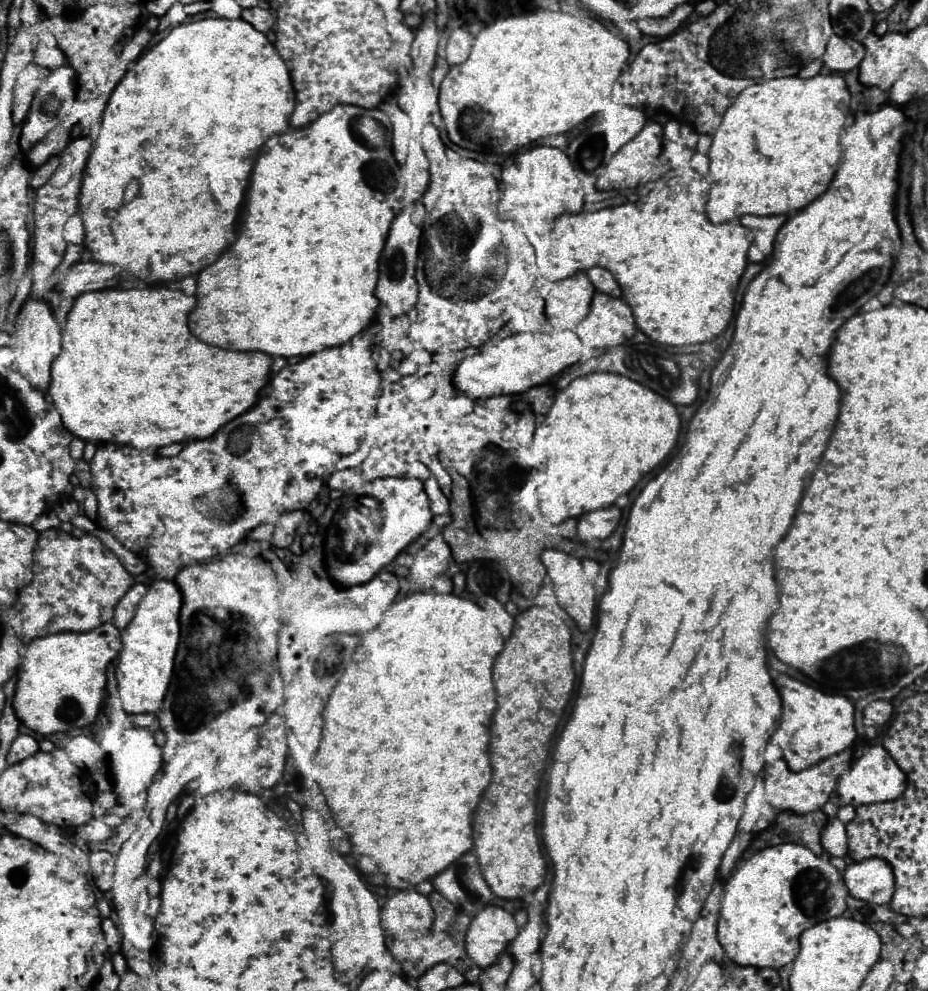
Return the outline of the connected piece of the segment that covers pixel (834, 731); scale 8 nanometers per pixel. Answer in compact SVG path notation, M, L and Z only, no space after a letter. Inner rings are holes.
M787 674L775 678L775 686L783 698L783 718L771 736L771 744L781 746L783 760L789 770L805 770L817 762L847 750L855 738L853 726L853 702L841 694L825 694L801 680L793 680Z

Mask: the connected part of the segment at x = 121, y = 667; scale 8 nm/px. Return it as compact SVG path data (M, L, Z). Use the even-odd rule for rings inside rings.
M155 580L135 610L133 620L123 630L121 640L123 648L117 660L117 686L119 698L129 714L143 712L159 712L163 696L167 692L171 674L173 674L173 658L179 640L179 614L181 594L173 580Z

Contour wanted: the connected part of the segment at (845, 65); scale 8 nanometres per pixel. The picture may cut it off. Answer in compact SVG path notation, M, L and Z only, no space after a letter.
M831 36L827 42L827 50L823 54L823 62L829 70L841 72L841 70L853 70L859 66L859 62L865 56L865 46L853 38L841 38Z

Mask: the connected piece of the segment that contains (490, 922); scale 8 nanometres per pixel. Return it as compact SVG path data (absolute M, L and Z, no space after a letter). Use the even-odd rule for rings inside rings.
M485 906L475 914L465 932L467 954L481 968L491 966L517 932L519 926L513 914L501 906Z

